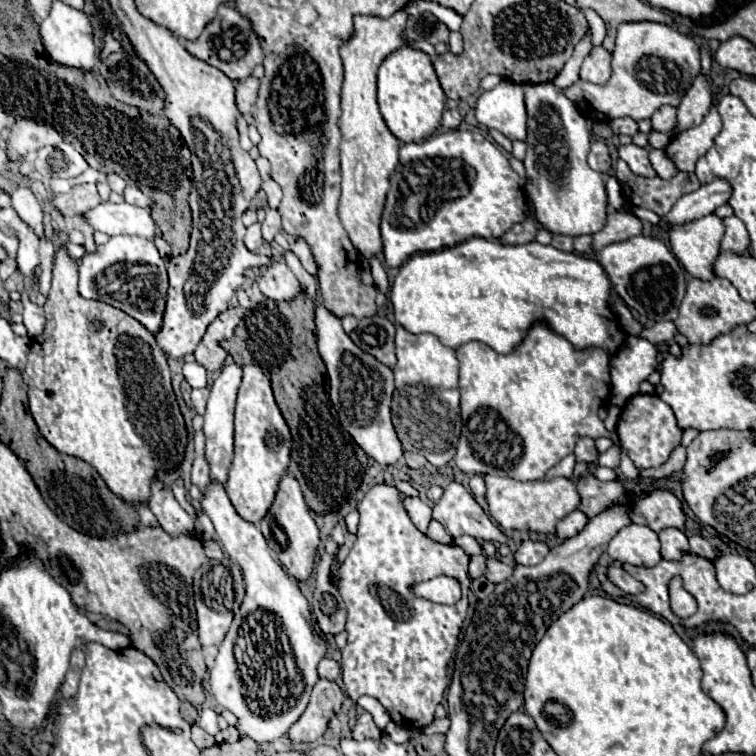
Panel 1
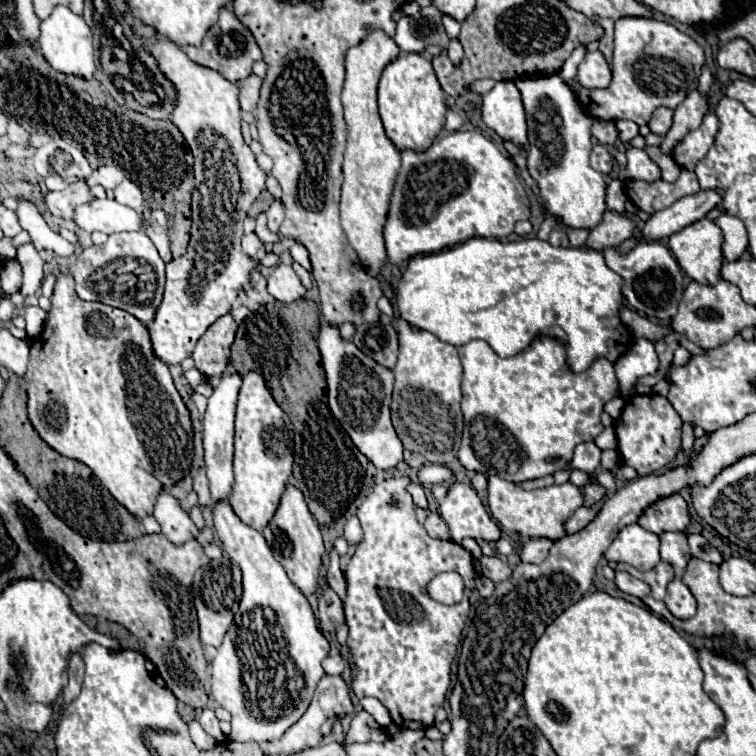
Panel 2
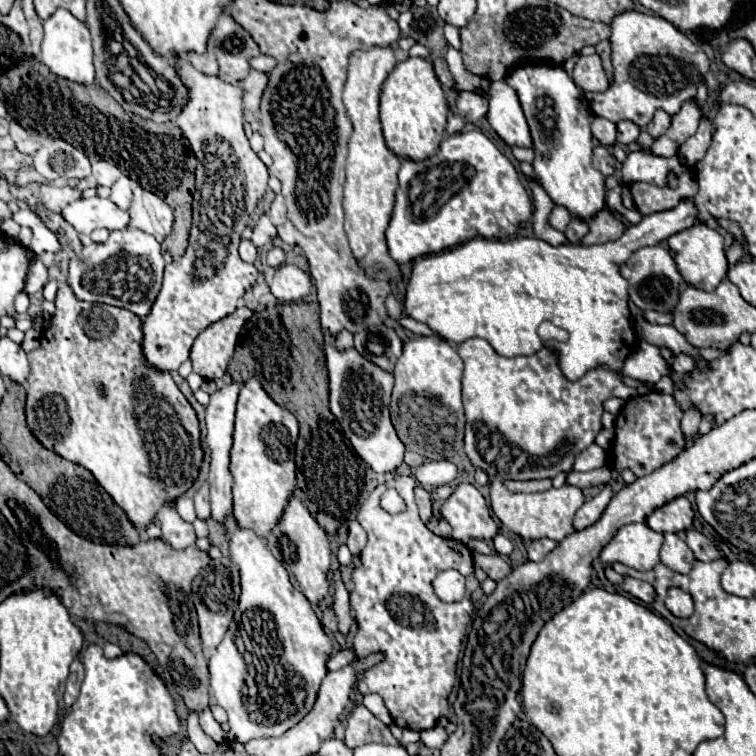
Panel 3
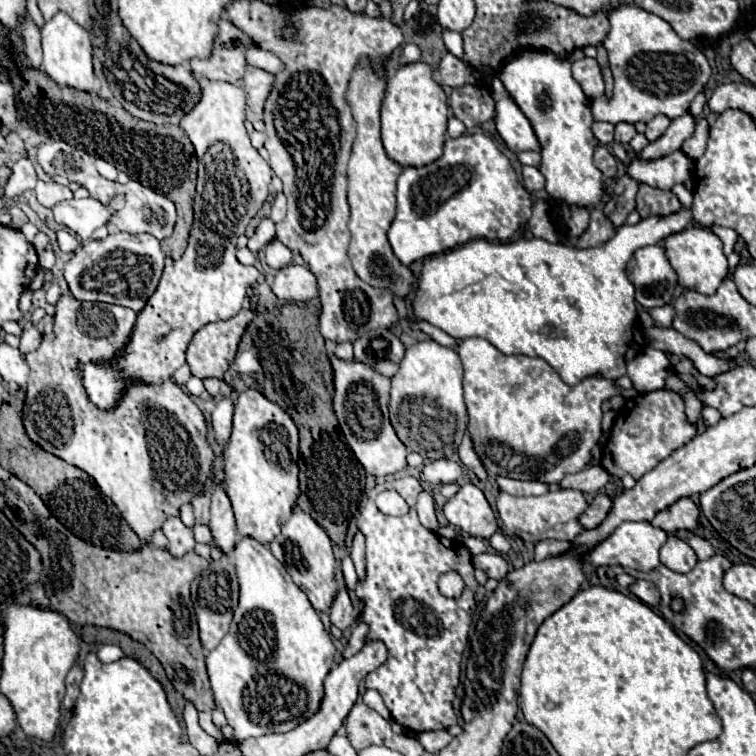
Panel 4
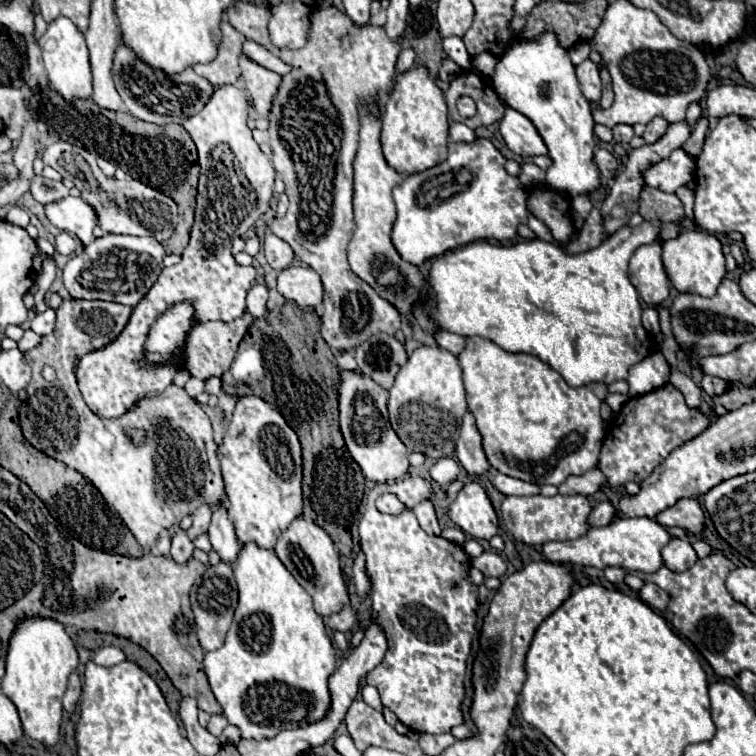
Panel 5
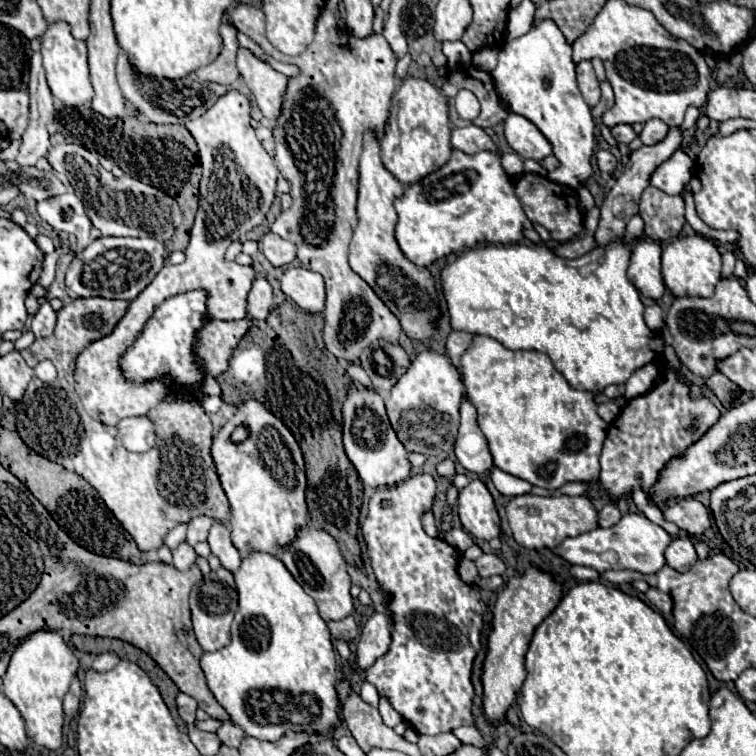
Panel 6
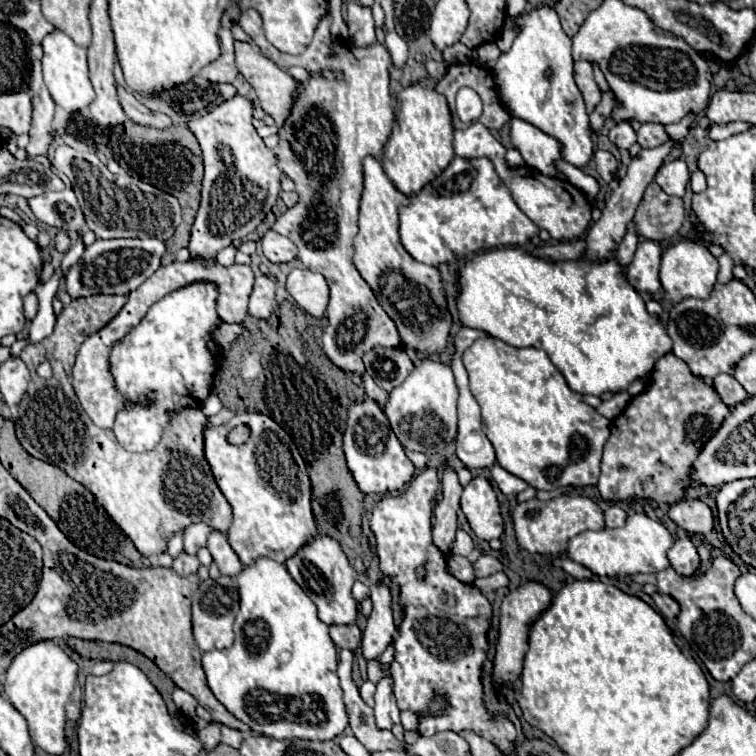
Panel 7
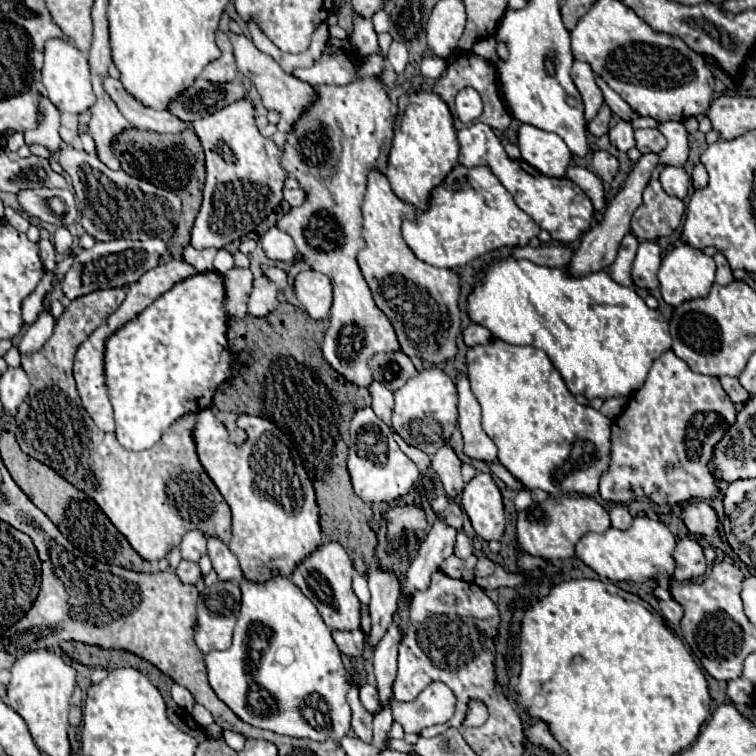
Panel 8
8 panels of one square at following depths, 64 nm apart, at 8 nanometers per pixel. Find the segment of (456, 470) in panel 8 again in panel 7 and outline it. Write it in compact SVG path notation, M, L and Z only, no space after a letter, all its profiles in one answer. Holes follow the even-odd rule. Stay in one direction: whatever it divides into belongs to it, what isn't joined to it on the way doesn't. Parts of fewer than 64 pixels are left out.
M446 464L442 466L442 488L444 488L444 500L436 504L434 508L434 526L432 526L432 540L434 544L444 550L450 552L450 544L454 540L454 534L458 530L458 522L456 522L456 512L460 510L460 494L462 494L462 486L458 482L458 476L452 468L448 468Z

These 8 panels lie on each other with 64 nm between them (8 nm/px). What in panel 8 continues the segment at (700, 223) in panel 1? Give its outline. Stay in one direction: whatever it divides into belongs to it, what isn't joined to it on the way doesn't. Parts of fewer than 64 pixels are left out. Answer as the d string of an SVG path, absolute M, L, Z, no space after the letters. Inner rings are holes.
M680 244L674 250L670 250L660 266L658 280L660 280L660 292L666 304L678 306L684 300L694 300L694 298L704 298L708 296L712 284L714 284L714 274L716 274L716 262L712 256L706 256L702 250L690 246L690 244Z

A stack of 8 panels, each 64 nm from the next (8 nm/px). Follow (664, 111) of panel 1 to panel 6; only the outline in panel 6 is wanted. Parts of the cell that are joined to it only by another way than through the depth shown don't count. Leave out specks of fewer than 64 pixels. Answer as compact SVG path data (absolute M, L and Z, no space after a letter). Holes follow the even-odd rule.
M652 118L652 120L648 120L648 122L644 124L644 130L642 130L642 134L640 134L640 140L642 140L644 144L656 144L656 142L660 142L666 134L668 134L668 124L664 124L662 120Z

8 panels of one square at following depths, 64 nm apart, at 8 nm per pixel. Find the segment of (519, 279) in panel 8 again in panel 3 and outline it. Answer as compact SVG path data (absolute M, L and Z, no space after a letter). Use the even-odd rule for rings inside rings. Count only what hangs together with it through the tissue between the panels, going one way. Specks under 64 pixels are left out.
M680 200L676 208L654 212L644 216L640 224L628 226L620 240L602 246L550 246L540 238L512 238L512 240L488 240L488 238L472 238L452 250L420 256L412 264L410 280L406 284L404 296L404 314L430 326L440 338L462 344L470 338L484 338L500 356L530 356L544 346L538 336L538 326L544 320L564 328L568 332L566 342L552 342L548 344L558 352L560 370L568 380L582 378L588 370L606 364L614 372L620 372L622 362L626 356L636 348L638 338L630 326L630 340L628 340L628 282L620 276L618 266L630 258L630 254L642 246L660 244L662 240L670 238L684 228L690 228L698 222L698 208L688 200Z

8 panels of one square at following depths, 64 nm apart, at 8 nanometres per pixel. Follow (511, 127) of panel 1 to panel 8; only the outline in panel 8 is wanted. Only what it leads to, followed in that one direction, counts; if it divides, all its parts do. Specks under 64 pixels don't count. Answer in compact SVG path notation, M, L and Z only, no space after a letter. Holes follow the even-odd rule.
M530 124L518 126L518 148L522 152L522 160L544 176L562 178L566 166L572 162L572 154L560 136Z

